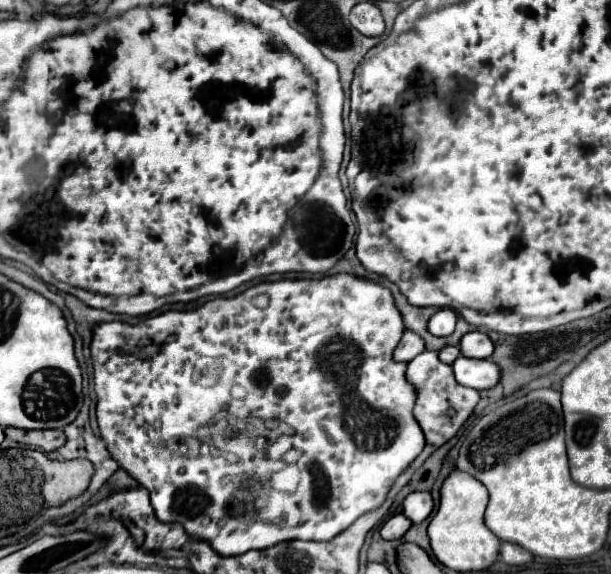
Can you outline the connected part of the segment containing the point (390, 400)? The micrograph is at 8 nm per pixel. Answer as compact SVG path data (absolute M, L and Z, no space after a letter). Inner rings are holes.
M337 274L337 276L329 276L325 280L263 282L263 284L247 288L245 292L241 292L235 298L217 298L217 300L203 304L197 310L191 310L191 312L169 310L161 316L147 318L137 326L129 326L123 322L101 324L93 330L93 340L91 340L94 388L97 398L99 398L99 402L97 402L99 430L101 430L103 440L107 442L109 452L115 456L119 466L125 468L141 486L145 486L149 490L151 506L153 506L157 518L163 522L181 522L191 536L207 540L215 552L221 552L221 556L239 556L247 550L269 548L271 544L279 544L283 540L293 540L293 538L331 540L333 536L343 532L343 528L353 524L363 512L375 510L385 500L385 496L389 492L389 484L393 484L395 476L399 476L399 472L403 472L403 468L407 468L407 464L411 464L411 460L415 460L415 456L419 456L419 450L423 450L423 444L425 444L423 432L421 432L419 424L415 424L415 418L413 418L415 388L411 388L411 384L407 384L407 378L405 378L407 366L393 360L393 350L399 344L401 334L403 334L403 322L399 318L399 310L393 306L391 292L381 284L375 284L365 278L355 278L349 274ZM259 294L265 294L269 298L267 308L257 308L253 304L253 298ZM235 384L239 384L239 400L233 396ZM205 386L207 386L207 412L203 408L203 388ZM221 412L223 412L223 416L227 414L227 418L237 416L239 420L245 422L243 430L235 428L235 432L229 438L225 436L225 442L223 442L225 444L223 450L227 452L225 456L211 456L209 450L207 450L207 456L203 450L199 452L199 456L193 456L189 452L189 448L179 448L177 452L171 452L169 448L157 448L157 444L167 442L167 440L185 442L187 438L195 438L197 430L207 426L209 422L213 422ZM375 412L379 412L379 416L383 416L385 428L367 428L367 420L371 420L371 416L375 416ZM283 454L295 454L295 460L287 462ZM227 456L237 456L237 462L229 462ZM263 458L265 460L269 458L271 462L283 462L283 490L271 482L259 484L259 486L253 486L251 482L241 482L241 478L245 478L245 474L247 474L247 468L253 468L255 462L261 462Z

